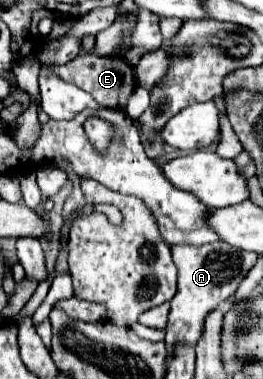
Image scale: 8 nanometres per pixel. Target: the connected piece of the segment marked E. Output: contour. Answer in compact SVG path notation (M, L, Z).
M78 55L74 61L60 65L60 67L50 67L50 71L58 73L66 83L72 83L80 87L82 91L90 93L98 103L110 107L110 109L124 109L134 87L134 69L120 57L100 57L100 55Z

